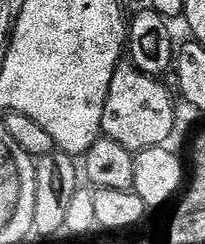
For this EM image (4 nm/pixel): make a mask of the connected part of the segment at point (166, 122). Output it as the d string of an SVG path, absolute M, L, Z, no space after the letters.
M122 63L111 78L107 106L103 106L103 136L134 154L168 145L173 136L175 101L174 93L169 93L161 83L158 77L140 72L133 63Z

